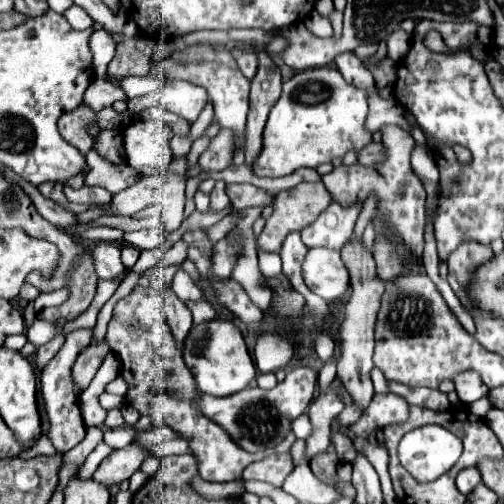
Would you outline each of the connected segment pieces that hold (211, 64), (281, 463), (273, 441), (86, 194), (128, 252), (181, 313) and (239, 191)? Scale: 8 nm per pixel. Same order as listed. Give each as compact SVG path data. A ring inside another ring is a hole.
M191 45L159 63L159 71L167 79L187 79L207 89L209 101L213 103L215 109L215 123L219 123L221 129L231 129L235 133L233 139L235 153L231 167L245 165L245 123L249 111L249 81L239 71L235 59L229 53L213 53L213 45Z
M281 453L281 455L271 455L263 461L257 461L253 465L249 465L243 473L243 479L255 479L255 481L267 481L275 487L281 487L285 477L293 471L293 461L289 455Z
M295 367L287 373L285 381L277 383L273 389L265 391L261 387L247 387L235 395L227 395L223 399L215 399L211 395L195 397L197 411L201 411L209 421L219 425L239 447L249 453L265 451L269 445L279 445L291 431L293 421L305 413L309 403L313 401L317 383L317 373L309 367Z
M63 183L63 193L71 203L107 203L111 201L111 193L103 187L89 187L83 185L81 189L73 189L71 185Z
M123 247L121 249L121 259L123 259L123 265L127 267L127 269L131 269L133 265L135 265L135 261L139 259L139 249L135 249L135 247Z
M173 291L165 293L165 317L171 327L171 333L175 335L179 351L183 351L183 339L187 337L187 331L191 331L193 319L191 319L191 311L183 305L181 299L177 299Z
M227 185L227 195L231 199L233 209L247 209L257 205L271 205L273 197L269 197L263 189L255 185Z

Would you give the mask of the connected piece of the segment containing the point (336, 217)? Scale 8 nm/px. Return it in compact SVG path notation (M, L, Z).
M331 203L309 227L301 231L301 239L307 247L327 247L341 251L351 239L359 207L341 207L339 203Z

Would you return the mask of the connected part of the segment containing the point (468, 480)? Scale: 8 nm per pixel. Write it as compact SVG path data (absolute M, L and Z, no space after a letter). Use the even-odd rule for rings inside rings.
M467 467L467 469L459 471L459 475L457 475L457 489L459 489L463 495L467 495L469 491L475 489L475 485L477 485L479 481L481 481L479 471L477 471L475 467Z

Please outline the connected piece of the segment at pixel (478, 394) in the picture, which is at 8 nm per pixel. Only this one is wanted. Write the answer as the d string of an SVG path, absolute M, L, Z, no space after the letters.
M475 371L455 375L453 383L455 383L455 391L457 391L459 399L465 405L469 405L469 403L473 403L473 401L477 401L489 393L489 387L479 379L479 375Z

